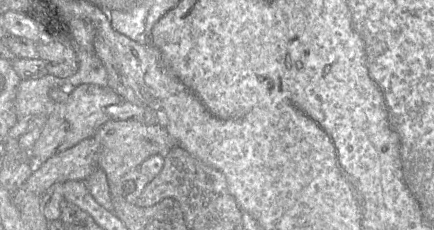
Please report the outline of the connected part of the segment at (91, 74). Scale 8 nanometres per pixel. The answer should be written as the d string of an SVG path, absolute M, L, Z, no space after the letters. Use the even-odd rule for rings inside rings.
M76 48L78 71L65 79L67 89L75 88L81 84L94 84L100 87L108 86L107 71L101 60L93 53Z

